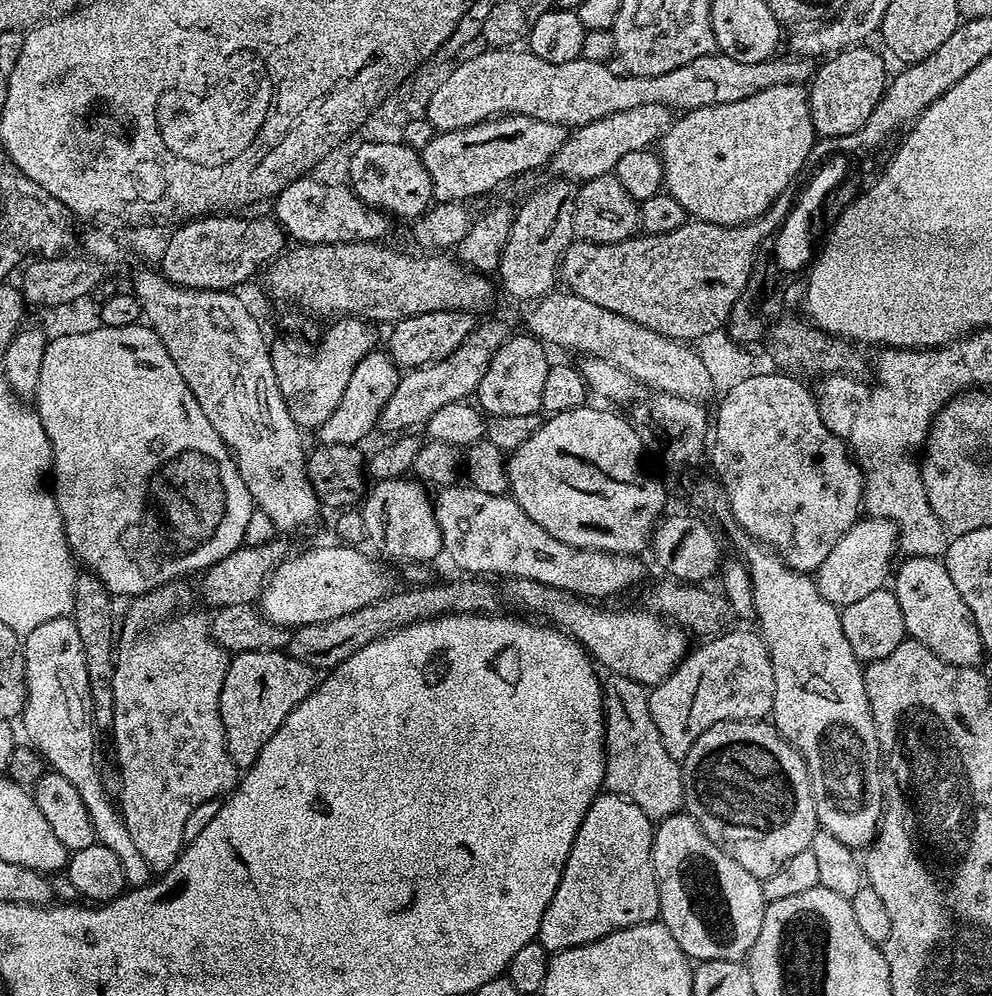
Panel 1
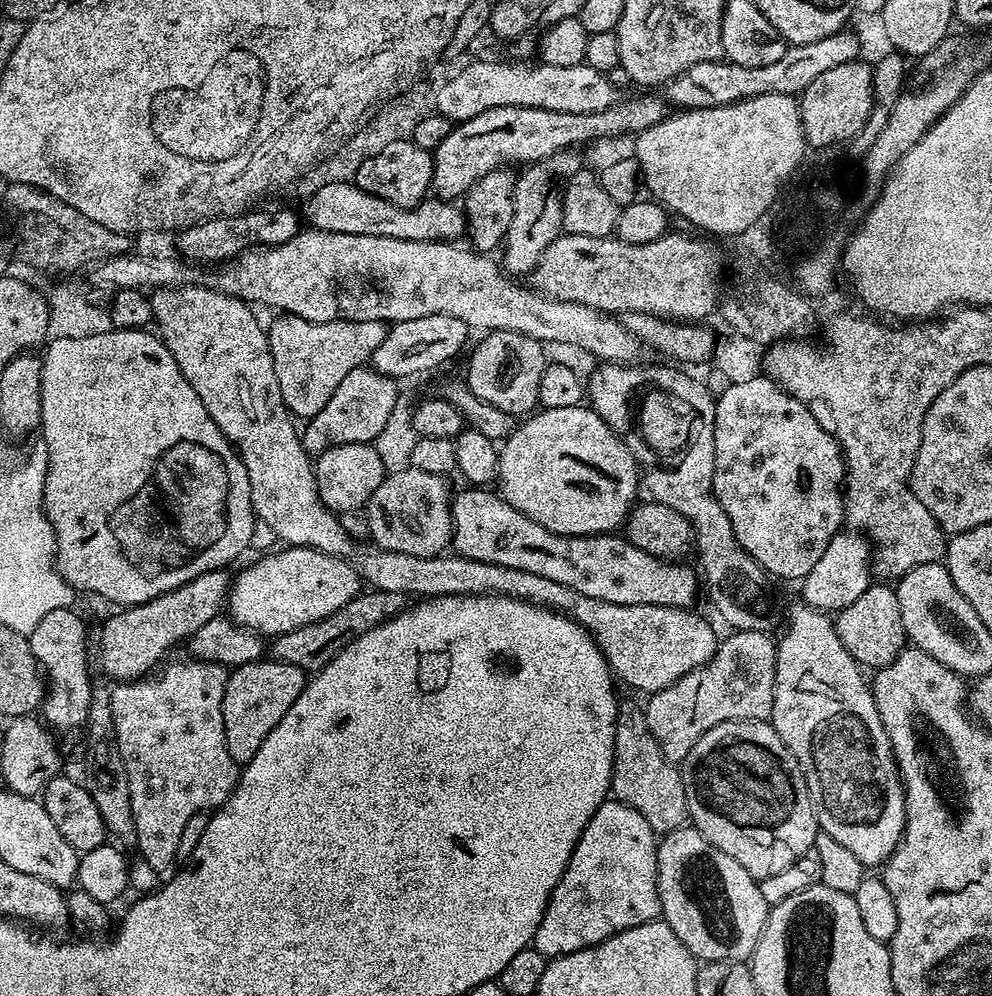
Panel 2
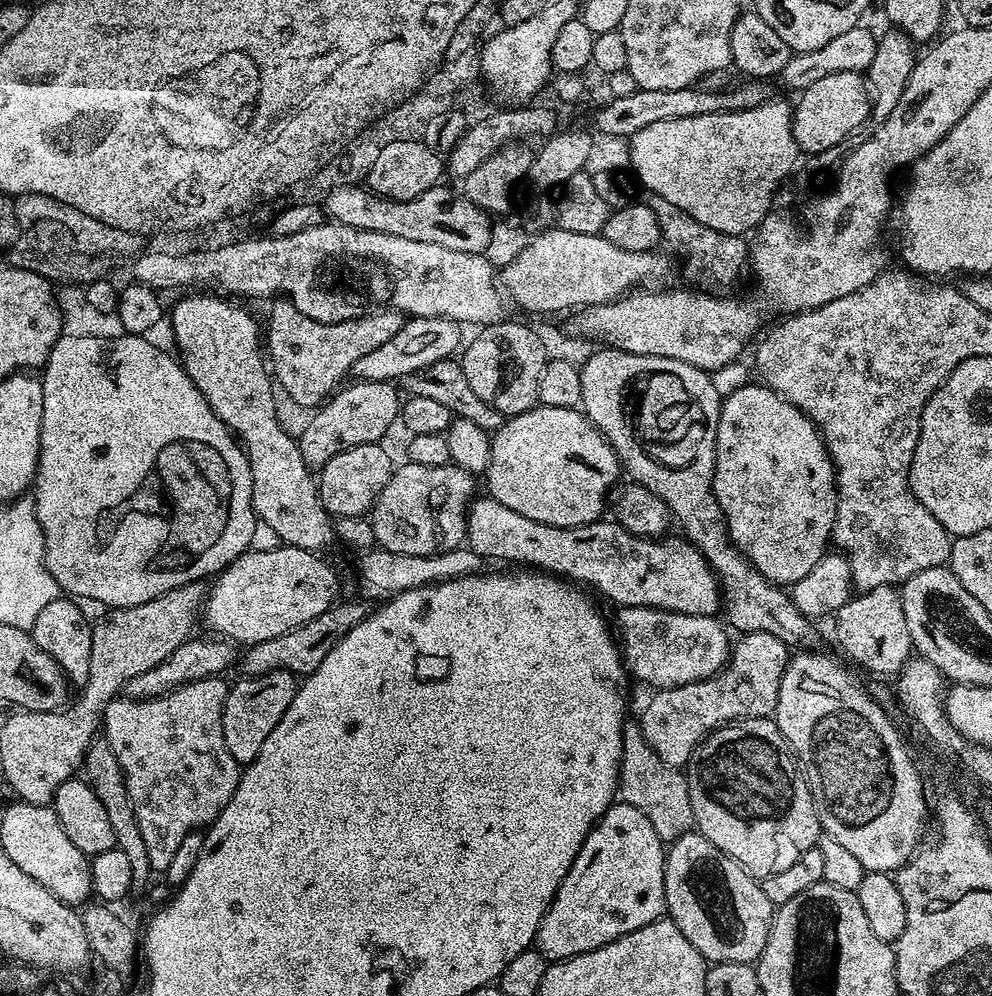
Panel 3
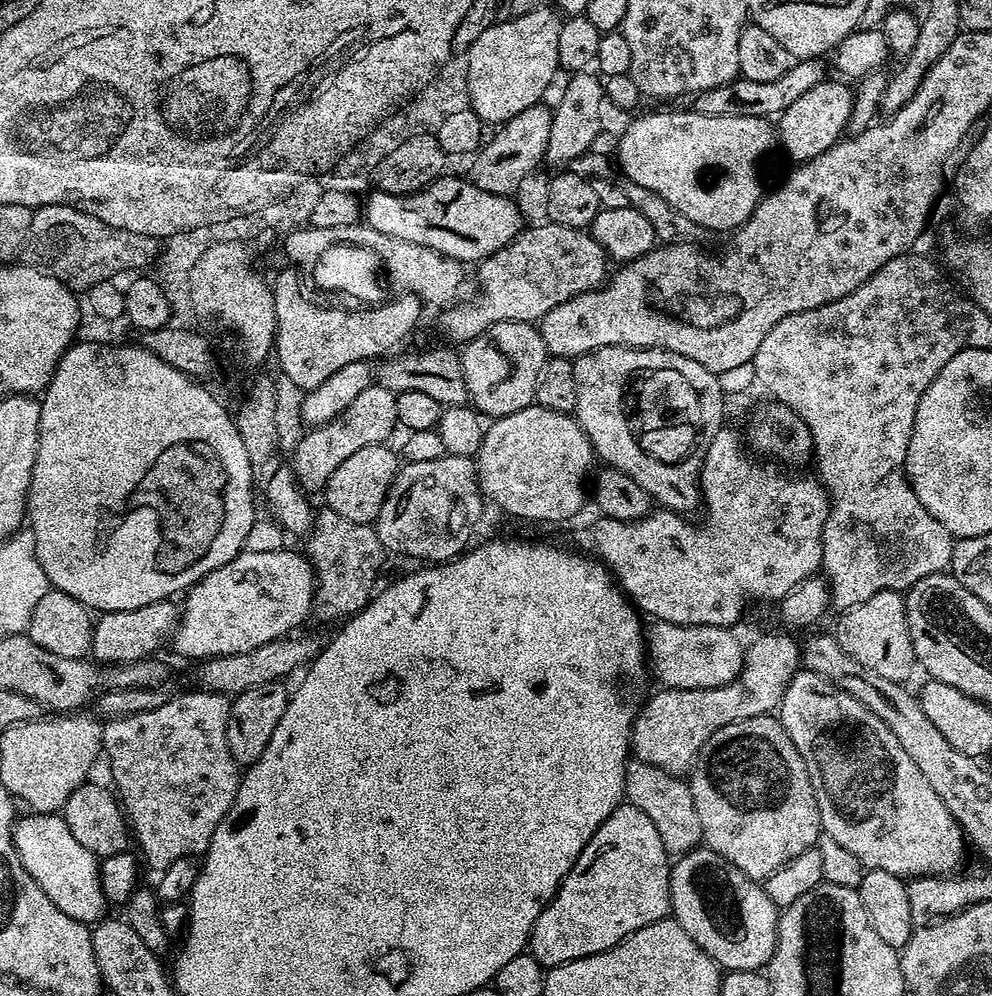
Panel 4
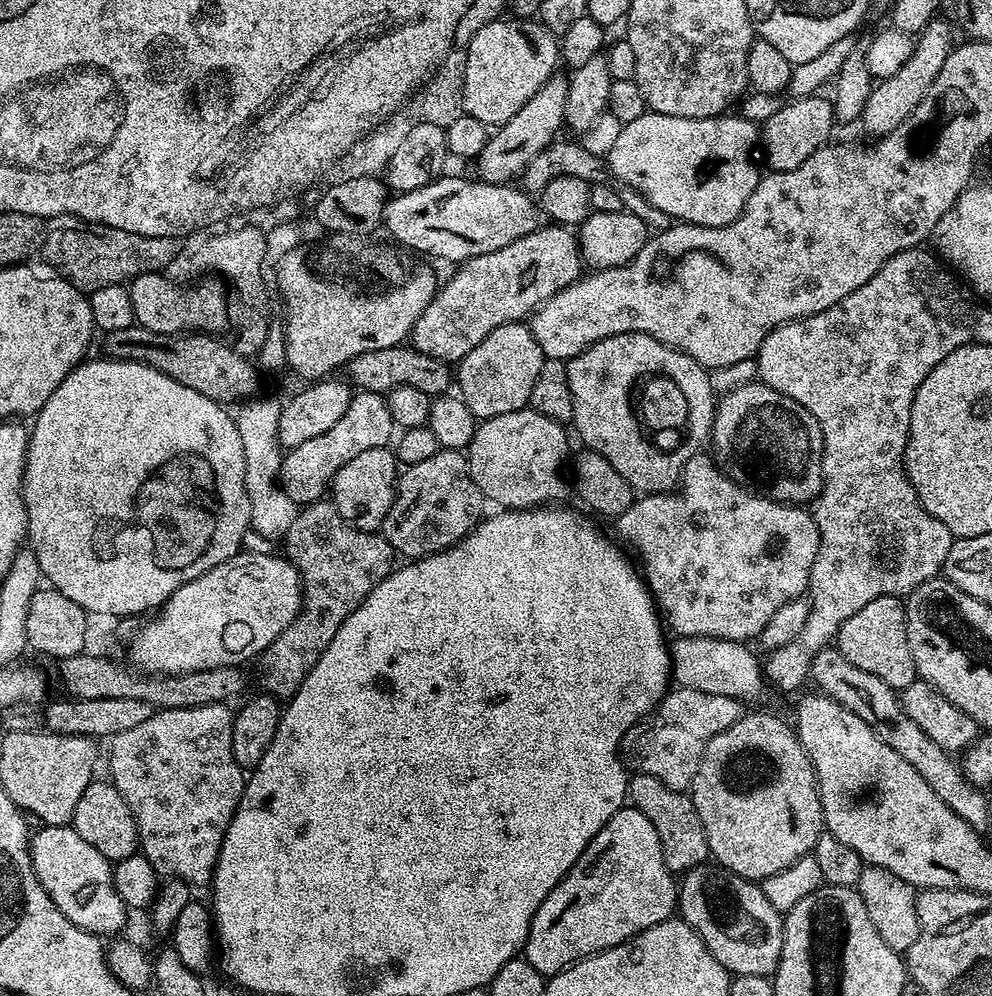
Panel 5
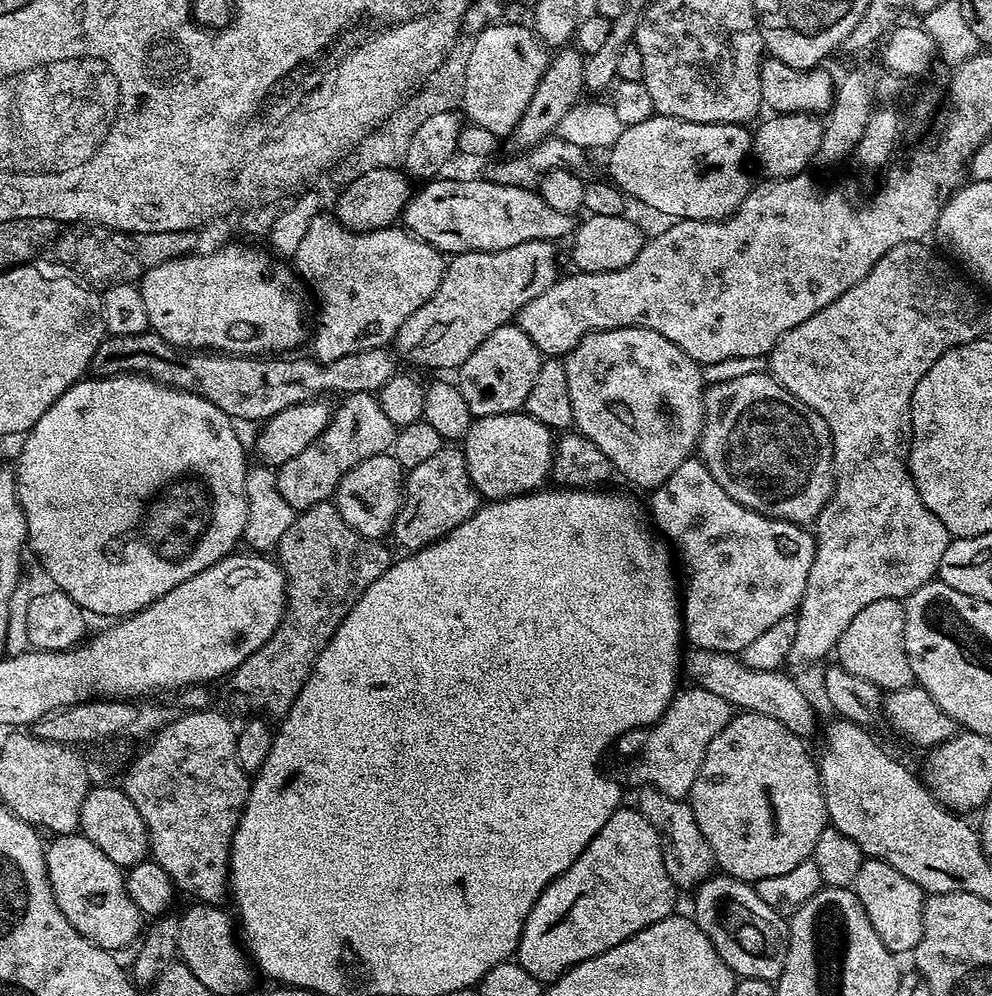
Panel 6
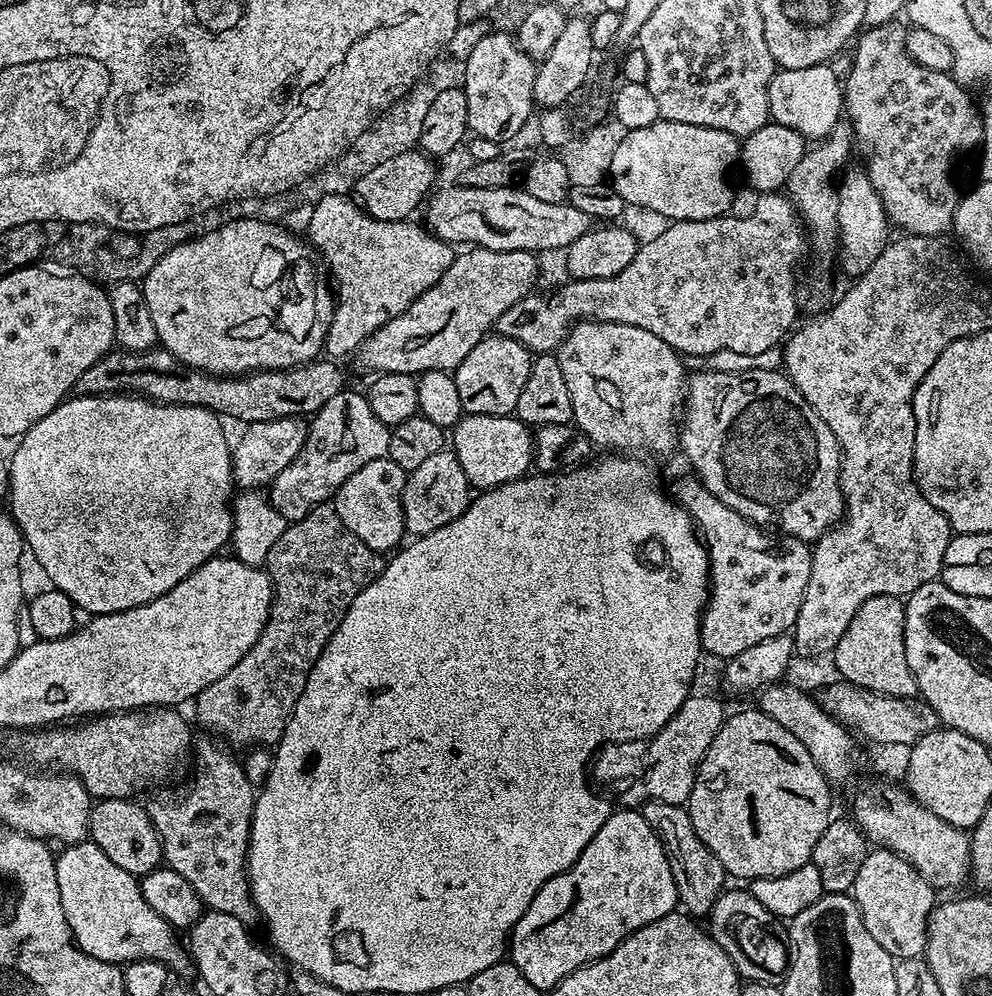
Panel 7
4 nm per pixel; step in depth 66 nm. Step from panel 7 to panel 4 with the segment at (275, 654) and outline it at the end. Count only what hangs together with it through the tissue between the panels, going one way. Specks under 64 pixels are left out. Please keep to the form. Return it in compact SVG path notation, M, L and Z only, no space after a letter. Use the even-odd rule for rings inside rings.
M325 507L313 515L312 529L306 533L304 542L303 551L316 577L314 616L320 620L340 622L361 612L374 595L376 579L386 557L386 549L375 527L355 524L350 522L350 518L342 518L342 514L334 514L334 510Z

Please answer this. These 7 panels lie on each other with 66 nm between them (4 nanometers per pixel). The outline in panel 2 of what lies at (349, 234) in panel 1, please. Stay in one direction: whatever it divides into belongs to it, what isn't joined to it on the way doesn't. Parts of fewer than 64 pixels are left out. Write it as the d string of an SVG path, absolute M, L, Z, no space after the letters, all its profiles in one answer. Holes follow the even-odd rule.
M346 180L322 186L303 204L303 219L311 227L334 234L374 234L382 238L456 242L466 232L466 217L451 200L425 198L413 208L400 208L397 204L386 202L386 198L378 198Z

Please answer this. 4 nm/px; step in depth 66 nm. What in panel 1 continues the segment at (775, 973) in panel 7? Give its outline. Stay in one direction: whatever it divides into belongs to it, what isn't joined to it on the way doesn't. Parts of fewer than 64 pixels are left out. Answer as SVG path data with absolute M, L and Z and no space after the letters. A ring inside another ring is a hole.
M687 814L671 816L655 825L652 861L660 895L659 919L668 927L670 934L674 934L674 942L682 946L684 953L696 962L743 961L754 946L754 938L758 938L758 930L762 930L766 901L760 889L761 881L742 870L742 866L738 866L734 858L730 858L717 844L710 842L710 838L706 838L704 831Z

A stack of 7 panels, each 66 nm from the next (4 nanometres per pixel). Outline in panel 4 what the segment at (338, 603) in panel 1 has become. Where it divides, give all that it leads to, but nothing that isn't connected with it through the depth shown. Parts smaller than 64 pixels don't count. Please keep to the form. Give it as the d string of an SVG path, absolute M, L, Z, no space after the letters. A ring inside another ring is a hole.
M243 551L192 585L183 597L180 623L170 640L177 654L203 662L213 656L246 654L254 646L295 633L313 611L316 577L307 555L288 551Z

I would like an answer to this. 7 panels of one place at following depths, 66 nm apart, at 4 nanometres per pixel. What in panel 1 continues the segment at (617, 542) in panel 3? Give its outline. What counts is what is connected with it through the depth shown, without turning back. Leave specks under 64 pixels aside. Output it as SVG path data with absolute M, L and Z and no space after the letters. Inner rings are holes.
M453 486L442 488L435 493L434 507L438 526L442 534L443 555L449 556L464 574L479 574L484 578L534 578L534 582L542 582L546 586L561 588L573 592L575 596L596 598L592 596L616 596L635 584L644 580L644 564L636 556L620 556L617 552L599 552L593 548L575 548L566 546L554 538L554 534L546 534L522 506L513 500L511 495L495 496L482 494L482 490L474 490L471 486Z

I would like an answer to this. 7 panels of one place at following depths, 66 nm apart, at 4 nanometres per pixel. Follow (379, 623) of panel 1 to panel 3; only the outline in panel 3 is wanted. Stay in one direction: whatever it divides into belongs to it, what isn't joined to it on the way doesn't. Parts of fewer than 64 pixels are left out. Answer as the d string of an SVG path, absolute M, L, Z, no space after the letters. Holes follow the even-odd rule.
M342 600L337 602L322 614L318 614L318 618L314 618L294 630L286 630L286 634L278 634L278 638L266 638L266 642L258 642L245 647L242 655L239 657L238 668L241 668L241 673L244 676L261 676L274 670L286 670L297 678L309 676L311 672L318 670L318 666L322 666L322 658L326 658L326 654L330 654L330 650L334 650L334 646L338 646L338 642L342 642L342 638L346 634L350 634L350 630L354 630L354 626L358 626L360 622L369 616L369 613L369 606L367 607L360 600L346 600L344 602Z

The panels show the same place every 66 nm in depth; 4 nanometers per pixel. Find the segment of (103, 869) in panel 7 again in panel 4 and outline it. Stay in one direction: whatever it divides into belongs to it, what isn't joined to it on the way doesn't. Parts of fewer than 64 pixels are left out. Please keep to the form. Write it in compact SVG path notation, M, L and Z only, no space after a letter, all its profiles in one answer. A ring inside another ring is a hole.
M50 812L27 815L21 815L14 825L14 839L22 866L26 866L30 878L42 886L46 898L50 898L62 914L70 914L70 918L89 926L95 925L106 912L100 860L70 834L70 826L66 826L63 815Z

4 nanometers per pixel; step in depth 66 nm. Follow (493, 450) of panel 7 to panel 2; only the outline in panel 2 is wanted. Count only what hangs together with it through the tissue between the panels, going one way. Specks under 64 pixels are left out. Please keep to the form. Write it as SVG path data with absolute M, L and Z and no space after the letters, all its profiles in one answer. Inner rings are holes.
M562 406L562 410L546 408L537 411L535 414L529 415L523 422L517 423L516 429L508 435L500 448L499 484L498 494L505 502L514 506L514 510L526 514L526 518L538 522L538 526L546 526L546 530L550 530L554 534L559 536L606 536L625 527L628 513L632 511L638 500L636 491L641 491L642 488L642 468L629 441L625 437L619 436L591 406Z

